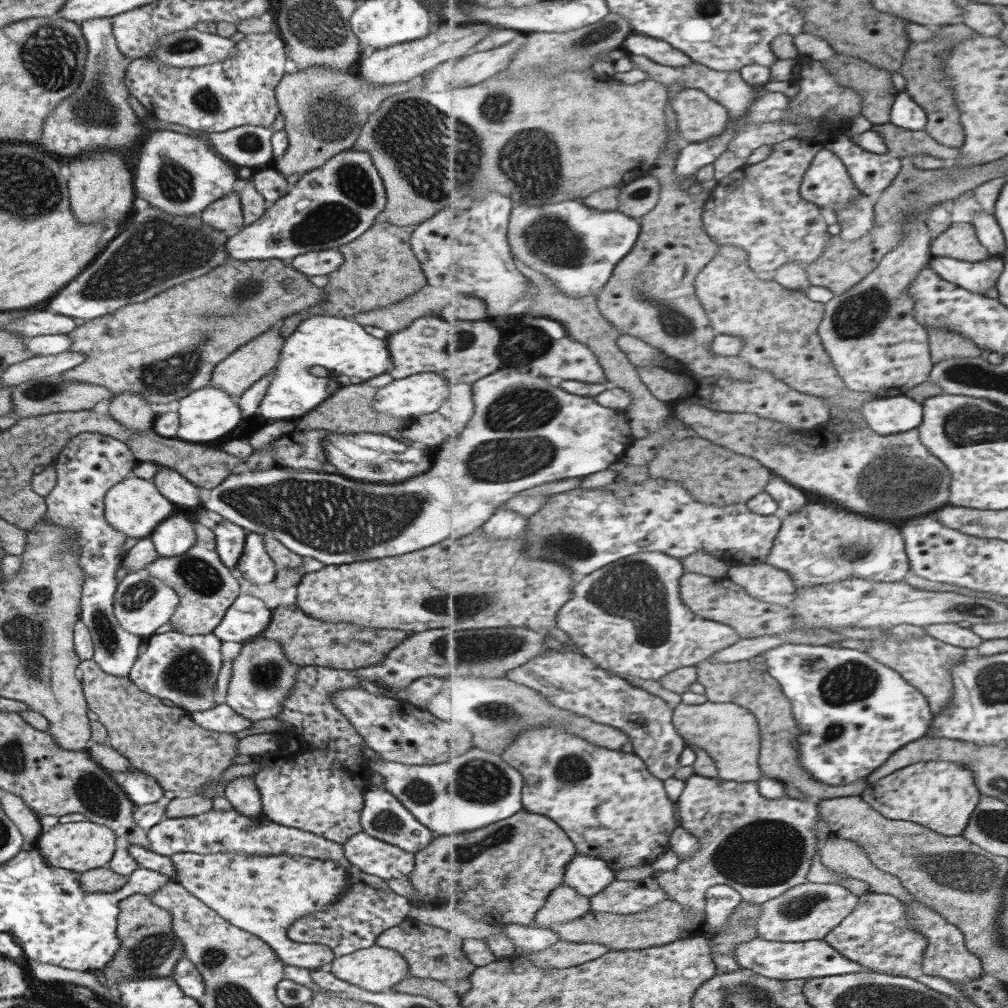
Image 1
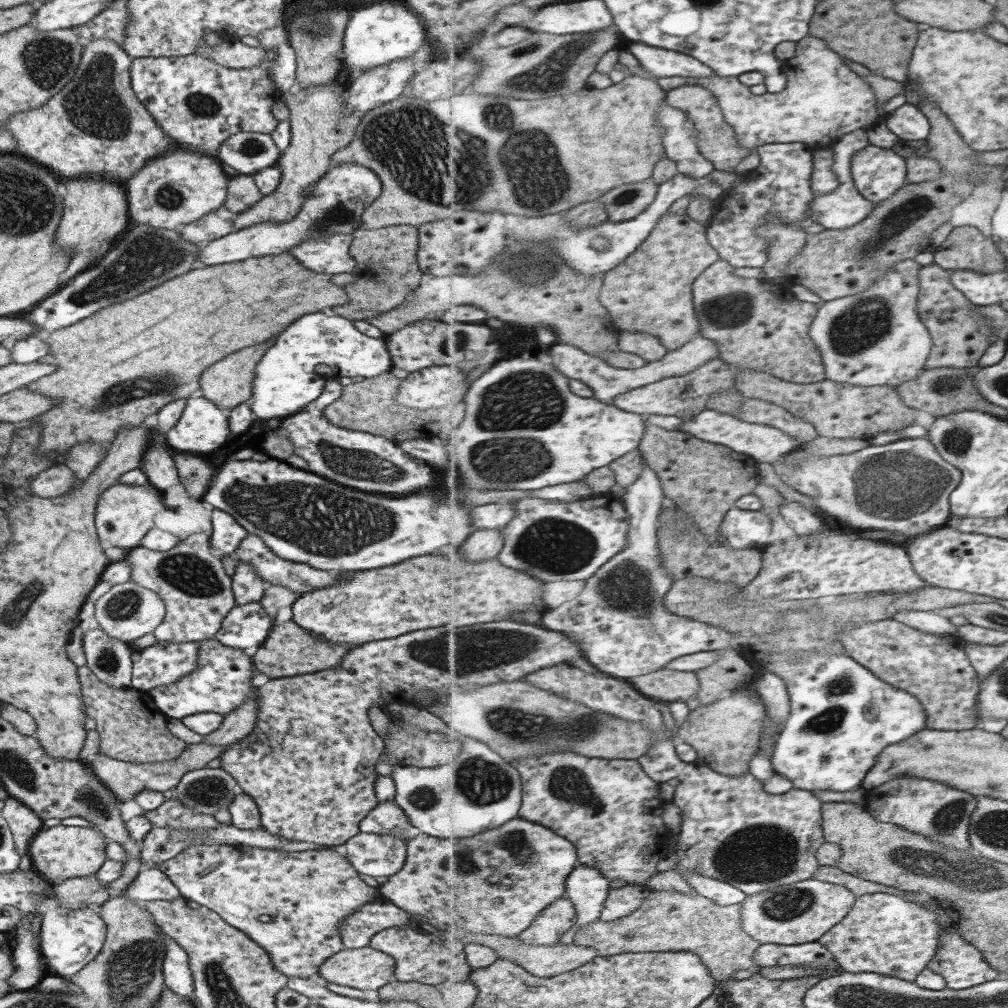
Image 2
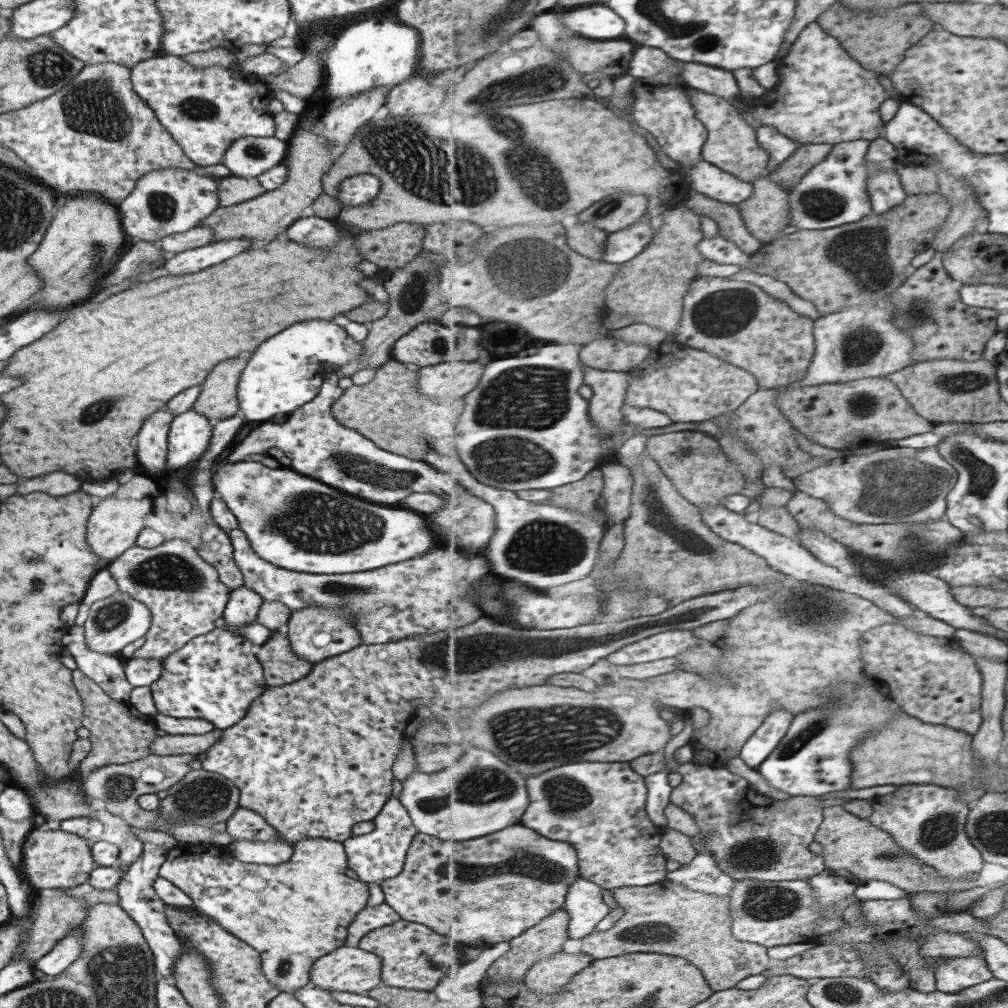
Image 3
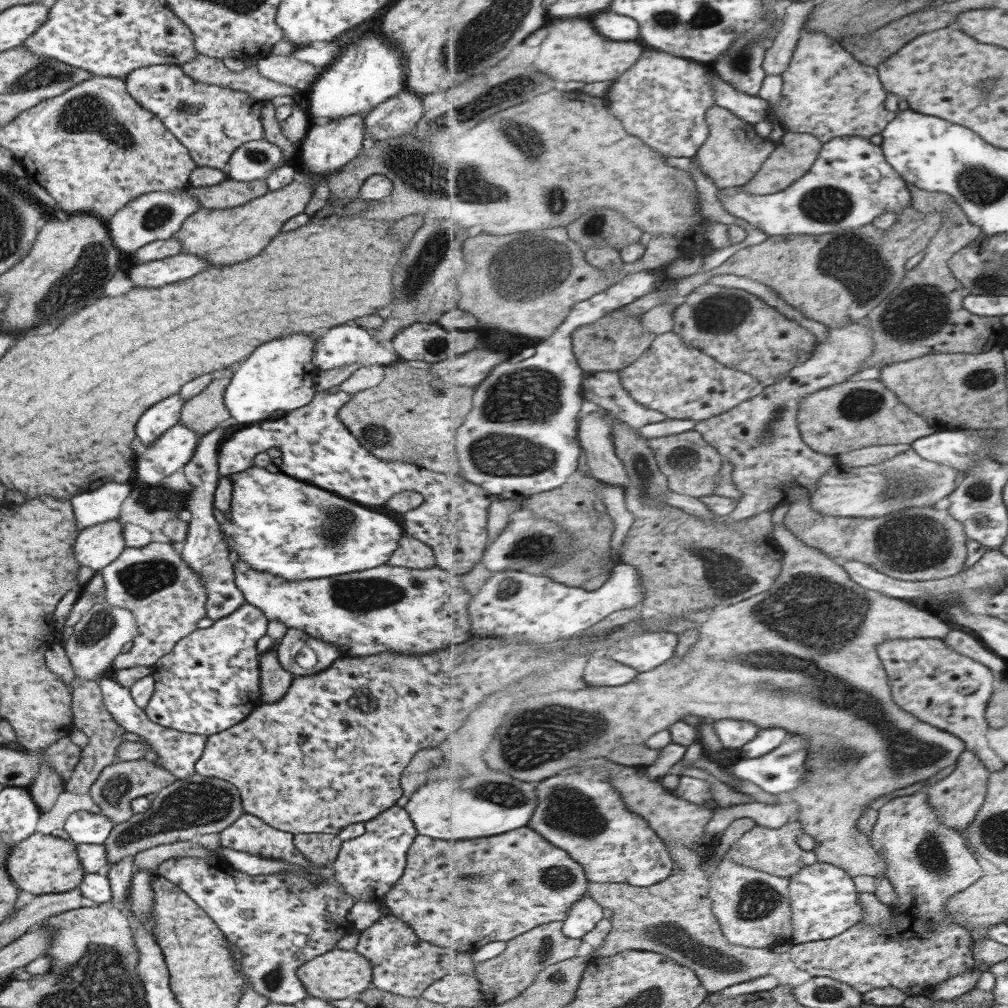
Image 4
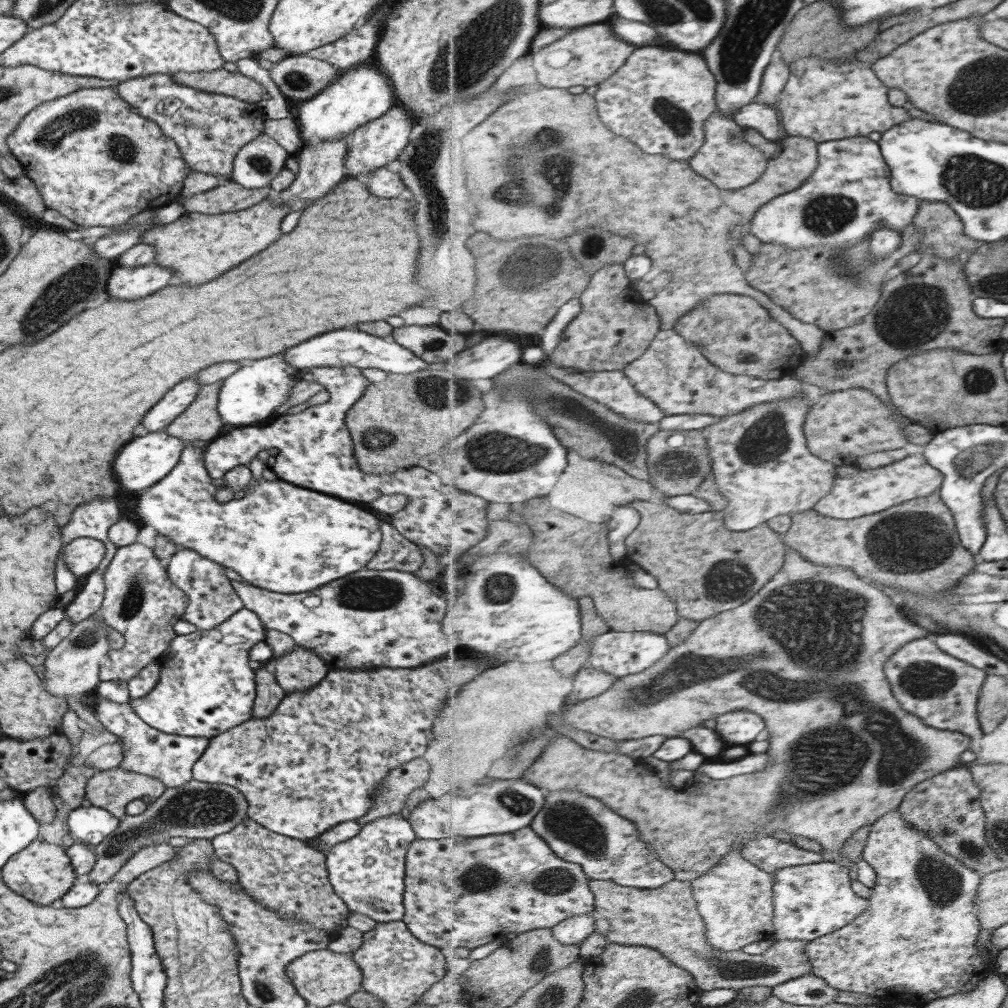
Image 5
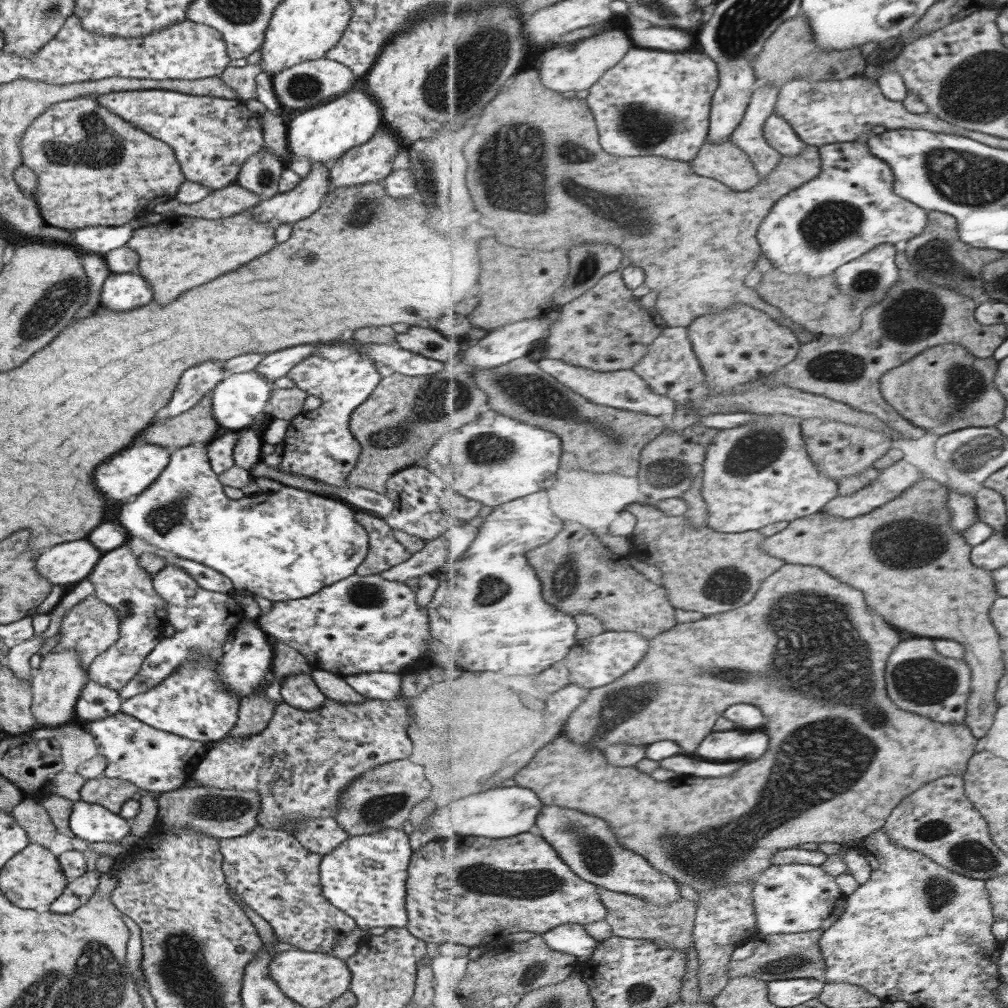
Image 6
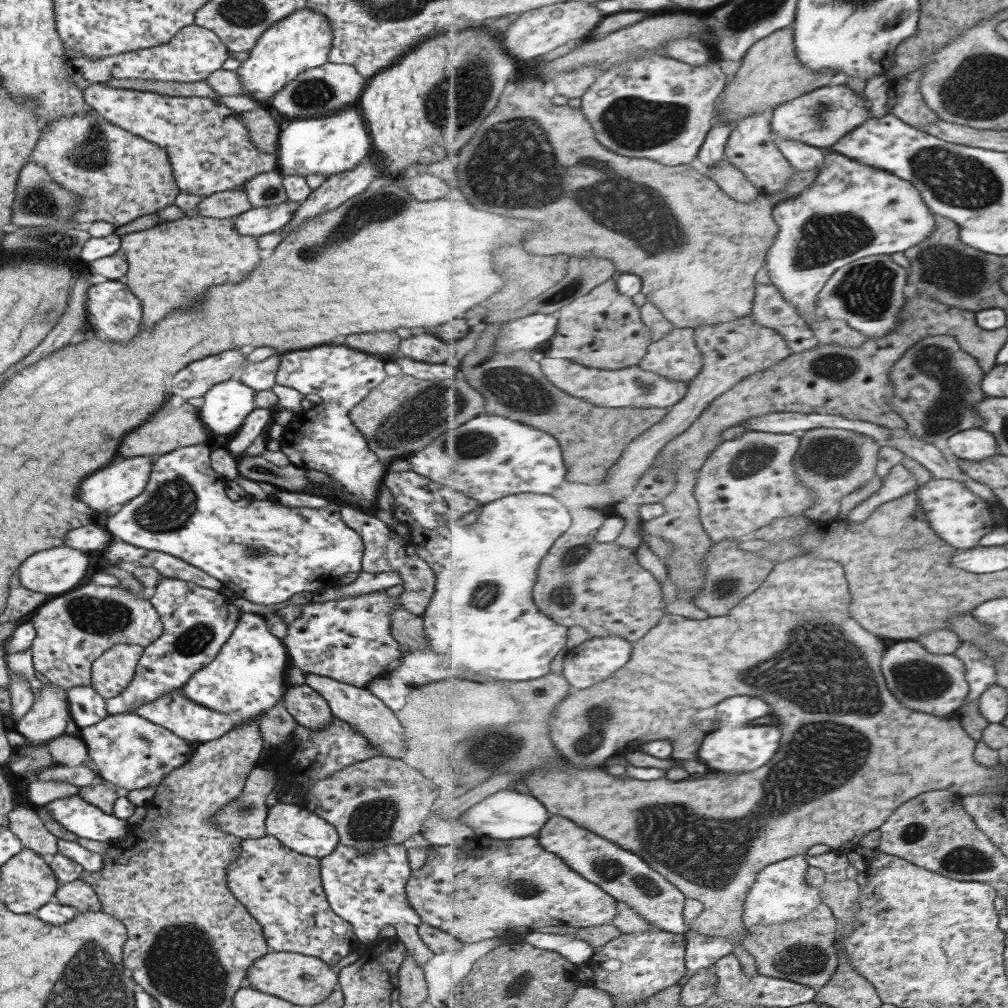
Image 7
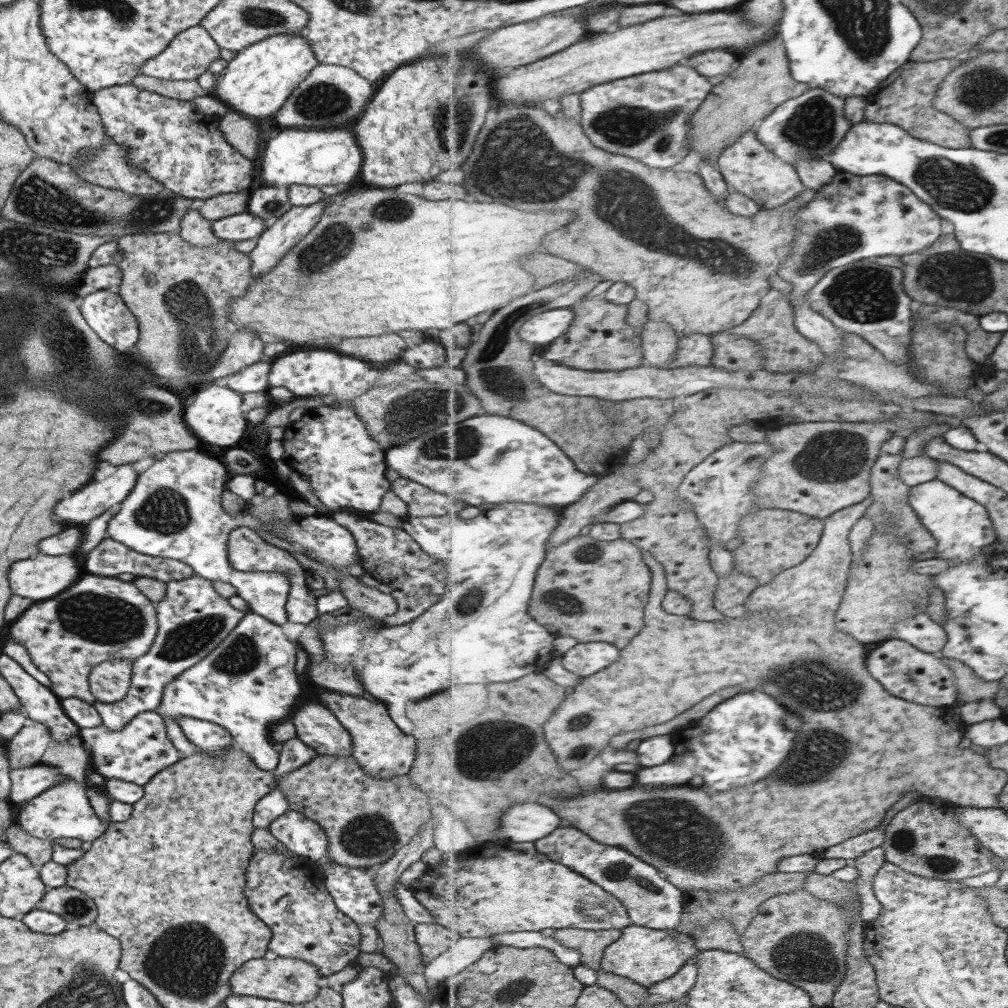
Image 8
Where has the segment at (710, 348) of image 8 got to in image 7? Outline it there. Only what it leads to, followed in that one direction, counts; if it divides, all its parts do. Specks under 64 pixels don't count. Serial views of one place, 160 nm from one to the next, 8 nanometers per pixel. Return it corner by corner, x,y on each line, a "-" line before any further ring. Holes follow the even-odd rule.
675,327
663,340
652,343
651,350
637,365
663,378
690,383
705,366
705,355
699,349
695,331

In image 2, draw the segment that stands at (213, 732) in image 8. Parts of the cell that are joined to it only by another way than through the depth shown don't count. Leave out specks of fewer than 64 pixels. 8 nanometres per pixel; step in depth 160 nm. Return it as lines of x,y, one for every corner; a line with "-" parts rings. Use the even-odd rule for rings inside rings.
238,561
234,573
230,576
231,588
236,605
257,602
265,589
265,582
254,573
253,565
-
213,637
198,641
196,668
179,680
158,686
146,694
167,718
180,719
198,712
216,712
225,716
242,704
250,691
253,664
239,648
229,648

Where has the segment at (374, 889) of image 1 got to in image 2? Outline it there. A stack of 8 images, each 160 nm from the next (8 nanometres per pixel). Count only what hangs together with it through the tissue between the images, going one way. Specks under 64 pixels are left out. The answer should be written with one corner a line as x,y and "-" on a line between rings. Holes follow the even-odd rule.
378,894
373,900
362,904
355,909
353,913
348,914
338,924
338,935
341,939
342,950
363,948
369,944
370,938
376,932
391,928
392,926
399,926
407,923
412,918
404,910
395,906
392,902

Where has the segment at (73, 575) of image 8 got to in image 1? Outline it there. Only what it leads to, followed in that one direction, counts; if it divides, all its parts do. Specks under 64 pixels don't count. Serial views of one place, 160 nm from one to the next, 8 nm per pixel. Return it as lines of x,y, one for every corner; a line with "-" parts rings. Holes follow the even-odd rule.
127,476
116,482
104,494
104,519
125,538
137,540
149,536
150,532
169,516
173,503
169,502
156,488
151,480
135,476

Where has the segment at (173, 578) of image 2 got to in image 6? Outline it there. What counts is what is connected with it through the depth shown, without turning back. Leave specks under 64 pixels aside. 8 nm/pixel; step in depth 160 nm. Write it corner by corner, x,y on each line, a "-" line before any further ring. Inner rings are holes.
126,542
113,551
101,554
86,578
93,586
94,595
114,608
119,619
118,639
88,664
88,677
101,686
118,691
137,674
143,659
164,637
157,625
165,624
166,606
153,588
152,575
139,566
137,557

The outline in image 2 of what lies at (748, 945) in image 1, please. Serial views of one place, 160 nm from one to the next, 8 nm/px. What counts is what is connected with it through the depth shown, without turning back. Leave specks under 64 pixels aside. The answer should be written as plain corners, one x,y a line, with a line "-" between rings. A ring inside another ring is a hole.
819,941
794,945
762,944
754,954
754,964
756,970
773,968
775,965
804,964
824,970
832,970
840,966
835,955

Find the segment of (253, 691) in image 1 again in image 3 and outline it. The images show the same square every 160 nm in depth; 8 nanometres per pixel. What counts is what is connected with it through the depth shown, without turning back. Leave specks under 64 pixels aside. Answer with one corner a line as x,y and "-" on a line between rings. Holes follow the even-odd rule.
213,729
202,735
164,735
157,737
148,747
149,754
171,755
196,755
200,757
207,751
207,747
215,744
222,735
222,730

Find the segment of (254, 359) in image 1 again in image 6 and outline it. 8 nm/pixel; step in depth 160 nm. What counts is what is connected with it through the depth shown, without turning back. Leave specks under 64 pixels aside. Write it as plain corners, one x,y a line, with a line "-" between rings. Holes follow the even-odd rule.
207,396
186,412
166,418
159,425
149,424
138,435
141,438
136,439
173,450
195,444
204,445
219,432
219,426
211,416
211,404

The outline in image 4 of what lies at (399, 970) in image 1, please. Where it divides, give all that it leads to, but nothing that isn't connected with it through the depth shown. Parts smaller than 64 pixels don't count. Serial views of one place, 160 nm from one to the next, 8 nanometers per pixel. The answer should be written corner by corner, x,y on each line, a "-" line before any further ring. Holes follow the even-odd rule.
332,948
307,962
304,962
294,971
304,986
307,995
322,998
327,1002
338,1001
344,998
356,998
372,984
371,963
360,954
351,950

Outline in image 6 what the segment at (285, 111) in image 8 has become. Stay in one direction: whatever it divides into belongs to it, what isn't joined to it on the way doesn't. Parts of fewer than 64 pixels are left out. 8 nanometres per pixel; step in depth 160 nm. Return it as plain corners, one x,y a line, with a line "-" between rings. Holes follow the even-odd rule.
320,58
298,63
274,74
271,79
273,92
282,108
310,109
329,102
333,97
346,93
355,84
356,76
340,62

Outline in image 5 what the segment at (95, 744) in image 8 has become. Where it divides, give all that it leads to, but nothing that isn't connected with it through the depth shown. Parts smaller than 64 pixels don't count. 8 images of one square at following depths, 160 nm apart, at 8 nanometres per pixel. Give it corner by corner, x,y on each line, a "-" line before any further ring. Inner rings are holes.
107,699
95,702
95,718
101,722
107,732
117,736
122,746
123,759
117,766
119,770
135,772
157,780
165,788
177,788
185,785
191,778
193,764
207,748
209,739
203,737
179,736
161,733
160,730
145,724
127,703
114,703

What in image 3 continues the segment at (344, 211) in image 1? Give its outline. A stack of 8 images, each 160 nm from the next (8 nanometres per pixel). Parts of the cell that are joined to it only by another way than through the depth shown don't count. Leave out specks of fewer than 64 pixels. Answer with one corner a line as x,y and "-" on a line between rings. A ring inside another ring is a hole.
356,174
336,186
336,200
342,207
363,205
377,196
379,187
379,179
372,174
-
231,239
230,241
217,241
187,249
169,256
165,261
165,270
169,276
191,274
199,272
207,266
219,264
243,250
254,248
247,239

